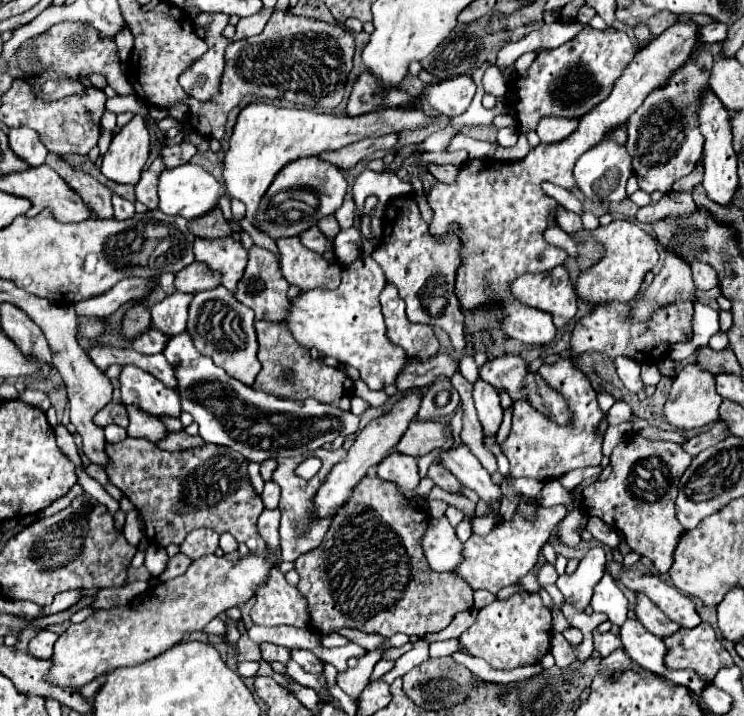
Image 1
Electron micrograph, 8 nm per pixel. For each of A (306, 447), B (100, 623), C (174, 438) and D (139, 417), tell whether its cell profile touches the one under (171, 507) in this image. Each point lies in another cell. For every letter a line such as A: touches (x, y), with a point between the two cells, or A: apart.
A: touches (229, 448)
B: touches (259, 552)
C: touches (178, 450)
D: touches (143, 438)

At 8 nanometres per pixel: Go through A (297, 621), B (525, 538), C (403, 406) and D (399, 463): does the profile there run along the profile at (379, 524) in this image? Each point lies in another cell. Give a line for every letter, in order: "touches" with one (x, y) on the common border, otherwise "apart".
A: touches (307, 604)
B: touches (463, 580)
C: touches (349, 496)
D: touches (386, 480)

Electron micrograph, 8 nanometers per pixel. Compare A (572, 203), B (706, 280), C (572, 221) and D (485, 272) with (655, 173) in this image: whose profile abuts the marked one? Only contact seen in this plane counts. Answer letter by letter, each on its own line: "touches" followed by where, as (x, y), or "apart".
A: apart
B: apart
C: apart
D: touches (645, 99)

